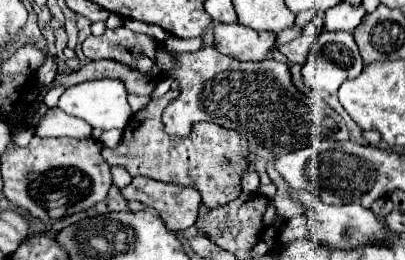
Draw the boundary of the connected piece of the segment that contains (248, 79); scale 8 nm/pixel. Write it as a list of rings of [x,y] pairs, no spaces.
[[[126,26],[106,30],[102,36],[88,36],[82,44],[82,52],[90,60],[108,58],[122,62],[154,82],[174,78],[180,86],[180,96],[167,106],[162,120],[165,131],[176,136],[188,136],[192,124],[204,120],[222,124],[222,128],[228,130],[238,130],[248,142],[266,146],[274,154],[304,148],[310,144],[312,136],[322,140],[350,140],[346,122],[326,104],[310,110],[308,98],[294,88],[288,66],[274,58],[262,62],[238,62],[224,56],[214,46],[192,54],[170,52],[152,36],[136,34]]]

